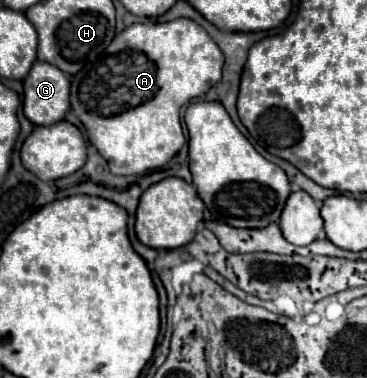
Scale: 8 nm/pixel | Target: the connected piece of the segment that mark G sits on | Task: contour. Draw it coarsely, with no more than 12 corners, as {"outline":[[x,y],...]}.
{"outline":[[35,62],[23,86],[23,112],[49,126],[70,109],[70,81]]}

